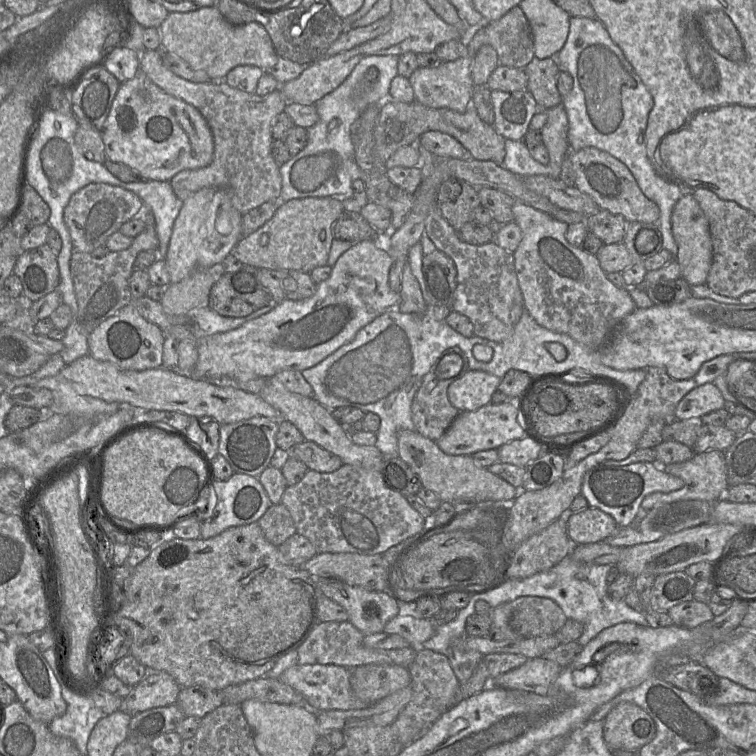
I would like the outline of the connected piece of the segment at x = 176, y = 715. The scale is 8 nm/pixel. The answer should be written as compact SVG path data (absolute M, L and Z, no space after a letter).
M177 703L134 713L127 739L137 746L149 746L158 736L175 731L184 716Z

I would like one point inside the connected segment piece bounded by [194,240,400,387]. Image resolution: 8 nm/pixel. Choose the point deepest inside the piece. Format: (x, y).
(295, 335)

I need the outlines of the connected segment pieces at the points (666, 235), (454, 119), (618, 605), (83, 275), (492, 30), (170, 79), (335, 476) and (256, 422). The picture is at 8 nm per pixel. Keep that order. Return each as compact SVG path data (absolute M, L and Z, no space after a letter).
M570 18L569 34L558 52L557 65L560 71L567 71L574 81L572 90L562 99L568 118L570 151L596 147L629 168L643 194L658 205L663 248L676 258L678 245L672 231L672 211L683 197L682 184L673 183L660 175L647 155L645 132L654 105L651 93L597 18Z
M392 99L380 105L380 114L374 130L375 158L385 166L390 156L408 145L417 144L419 137L428 131L440 131L457 139L476 160L491 160L501 165L505 158L505 138L495 128L484 122L476 109L468 108L460 113L447 108L429 108L417 101L404 103Z
M567 555L549 570L523 579L508 579L502 585L498 582L484 593L479 593L478 599L495 608L522 596L549 598L560 606L567 619L577 620L583 624L584 630L577 642L585 646L602 630L619 623L632 622L649 626L645 612L638 612L629 607L624 600L614 600L608 595L606 577L612 566L616 567L616 565L589 565L575 561L571 555Z
M146 225L146 228L133 238L131 246L125 250L109 251L102 257L95 257L73 249L70 262L71 276L78 303L78 321L86 336L103 321L134 301L129 279L134 271L135 259L140 252L156 251L158 246L159 240L155 227Z
M519 6L486 26L472 29L466 43L472 55L483 45L492 46L501 66L524 69L535 57L530 24Z
M162 48L138 53L139 69L165 93L196 108L206 120L214 142L213 160L208 166L194 170L183 170L170 180L175 195L181 201L184 201L195 192L204 188L224 189L230 193L232 205L242 215L266 202L279 202L282 177L280 166L275 162L271 154L271 144L274 140L272 137L274 121L287 106L280 89L265 96L258 96L232 88L225 82L225 79L208 83L192 83L175 75L164 65L160 49Z
M343 464L339 469L330 473L308 469L298 483L287 486L280 503L289 510L296 532L308 538L318 553L382 554L390 547L409 538L415 538L431 527L431 522L426 521L412 508L405 496L386 486L381 471L348 464Z
M255 416L247 420L220 425L218 453L233 468L234 473L258 477L269 465L277 449L276 434L281 419Z

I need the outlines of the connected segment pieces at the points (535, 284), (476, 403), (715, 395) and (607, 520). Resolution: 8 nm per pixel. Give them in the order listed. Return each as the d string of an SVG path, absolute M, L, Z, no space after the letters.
M520 200L513 204L514 222L522 232L522 240L512 253L518 284L523 296L524 310L542 327L570 336L591 350L601 349L612 331L635 309L628 289L618 288L606 277L595 255L571 245L566 239L568 224Z
M468 370L447 390L450 403L460 412L475 411L491 403L501 379L484 371Z
M712 383L698 386L687 393L675 410L676 420L698 420L705 414L723 409L725 399Z
M588 507L577 513L567 513L567 535L574 545L605 541L618 532L615 519L600 509Z

